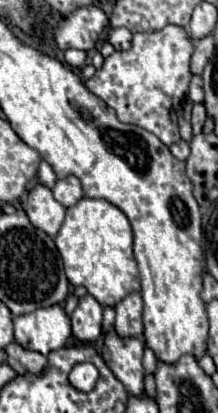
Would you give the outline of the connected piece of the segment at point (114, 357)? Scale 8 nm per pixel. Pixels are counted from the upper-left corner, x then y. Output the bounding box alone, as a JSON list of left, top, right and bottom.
[103,330,145,396]

